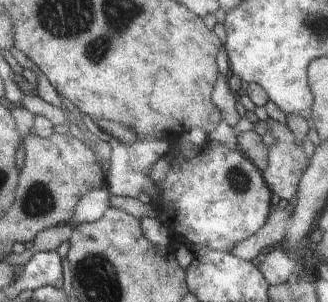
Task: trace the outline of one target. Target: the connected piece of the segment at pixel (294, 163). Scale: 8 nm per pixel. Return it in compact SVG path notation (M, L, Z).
M269 118L265 122L274 143L267 147L266 168L259 173L270 194L290 202L309 160L302 151L302 144L296 144L286 124Z

